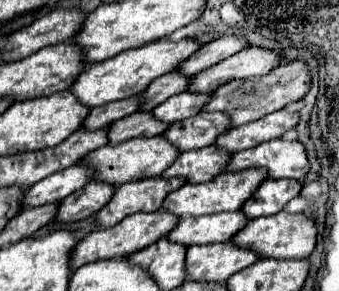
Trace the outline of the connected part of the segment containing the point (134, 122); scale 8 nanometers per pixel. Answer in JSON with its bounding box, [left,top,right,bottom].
[109,111,171,145]

